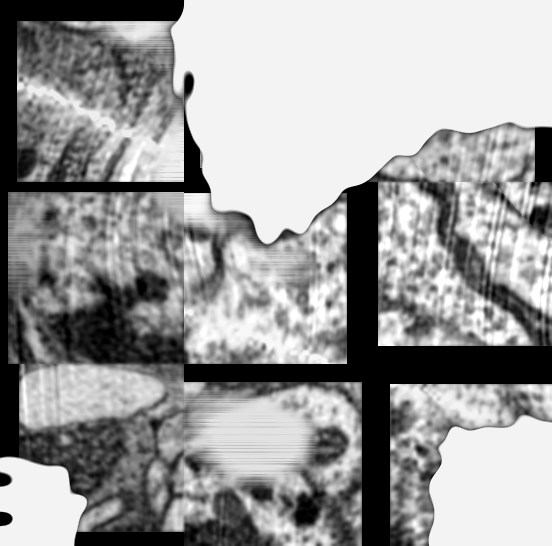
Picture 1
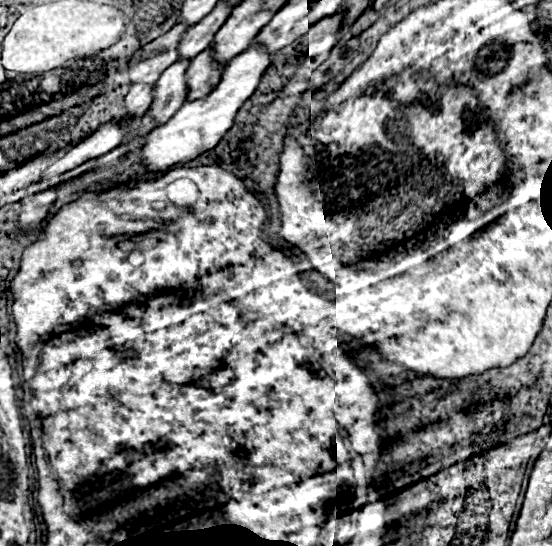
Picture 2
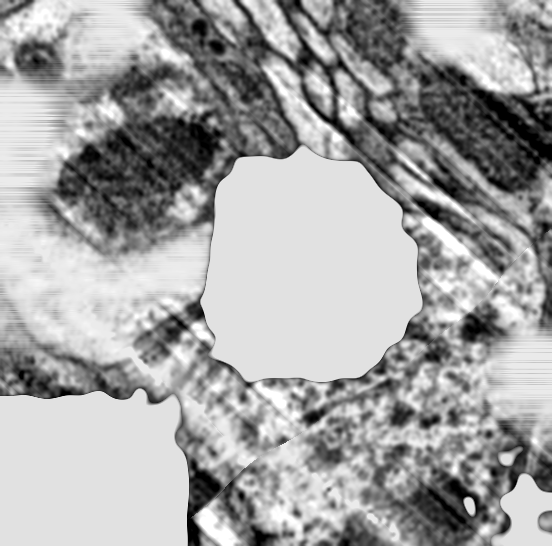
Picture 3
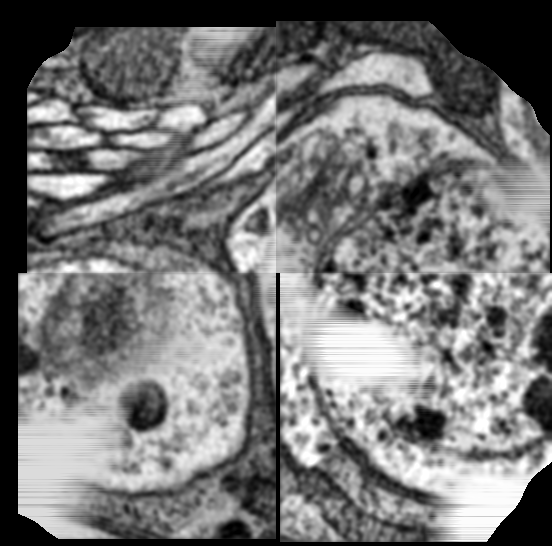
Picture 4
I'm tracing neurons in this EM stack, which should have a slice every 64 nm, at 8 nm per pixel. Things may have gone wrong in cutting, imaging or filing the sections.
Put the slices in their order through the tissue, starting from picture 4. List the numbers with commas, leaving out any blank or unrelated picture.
4, 3, 2, 1

